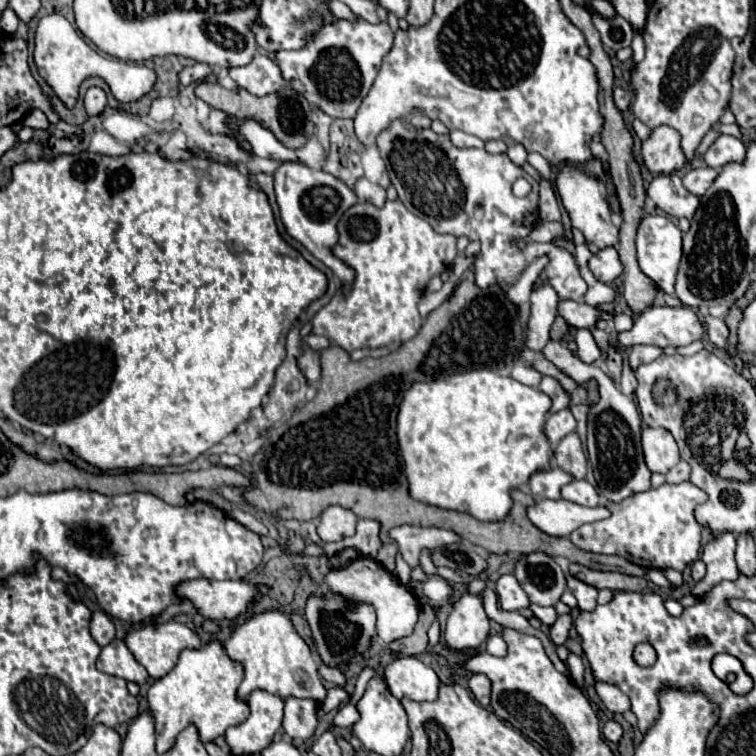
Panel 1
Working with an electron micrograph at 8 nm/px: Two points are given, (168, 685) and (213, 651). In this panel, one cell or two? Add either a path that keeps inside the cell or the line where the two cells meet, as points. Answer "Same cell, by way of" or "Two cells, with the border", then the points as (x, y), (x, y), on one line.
Same cell, by way of (189, 670)

